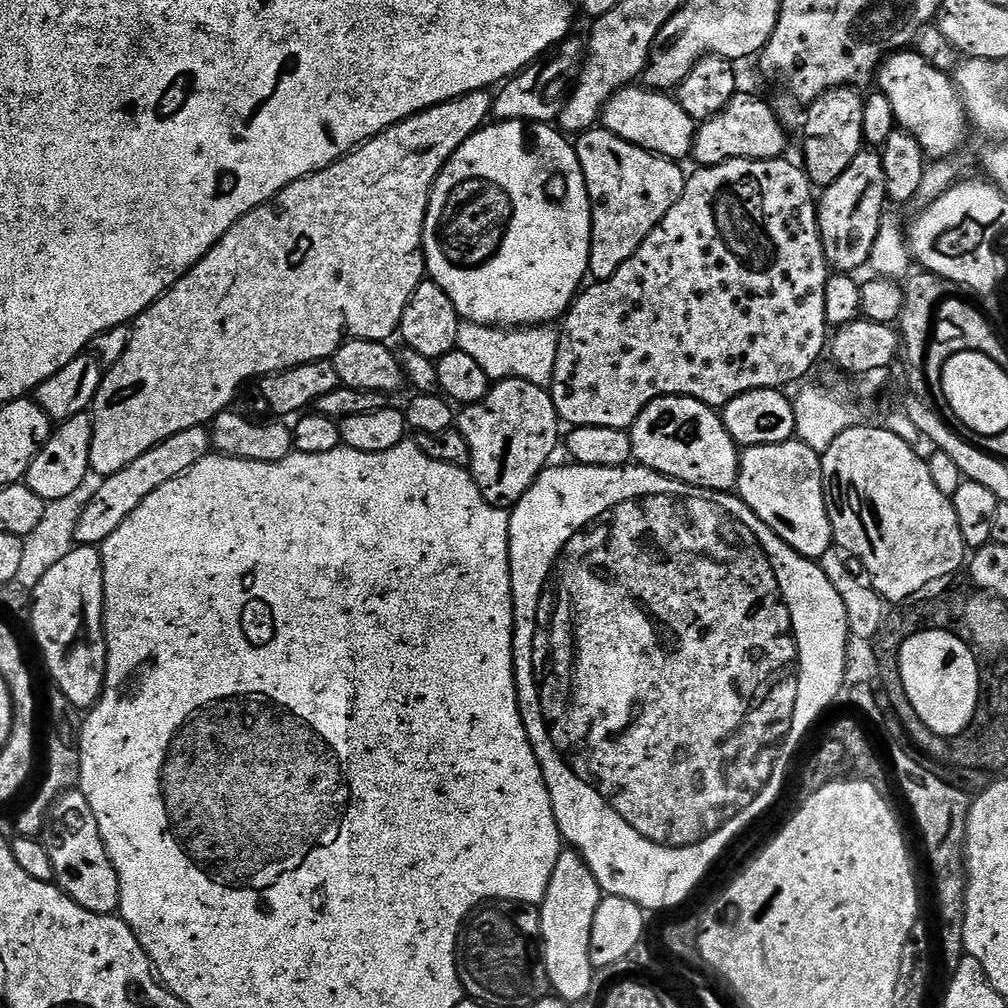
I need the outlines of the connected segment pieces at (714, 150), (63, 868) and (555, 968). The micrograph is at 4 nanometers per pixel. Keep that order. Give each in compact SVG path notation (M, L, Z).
M744 90L737 91L732 101L718 115L703 121L696 129L692 156L702 168L709 168L727 160L778 160L788 148L785 123L777 109Z
M79 790L62 794L52 803L52 809L48 811L48 819L44 821L42 843L50 854L50 862L54 862L55 883L63 888L64 893L74 903L81 904L86 910L103 916L111 916L119 909L118 874L102 842L102 834L94 818L94 810L90 810L86 798Z
M563 849L551 874L540 905L540 954L544 958L549 987L565 1003L582 1001L590 992L596 970L589 960L590 934L594 914L604 893L593 872L575 849Z

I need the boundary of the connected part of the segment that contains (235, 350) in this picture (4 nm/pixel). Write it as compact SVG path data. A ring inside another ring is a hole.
M481 90L427 108L425 112L417 112L415 116L409 116L401 124L390 126L385 132L379 132L371 140L364 141L363 144L353 148L347 156L328 168L323 168L321 172L313 172L310 176L304 176L301 180L287 184L273 200L246 213L173 288L169 288L163 296L156 299L142 315L136 317L131 325L126 354L122 354L122 358L118 358L115 366L103 373L100 389L90 409L91 471L95 475L97 472L97 477L100 478L118 474L118 470L130 466L134 458L142 458L146 450L158 446L166 438L182 430L207 425L219 412L233 407L232 399L235 398L236 391L247 380L255 381L257 378L271 376L274 372L285 372L287 368L297 368L299 364L328 360L335 356L336 351L348 340L388 342L391 336L395 337L399 333L402 314L414 290L426 278L424 223L432 187L436 184L444 164L456 153L458 146L462 146L466 138L470 138L480 128L485 127L486 121L492 116L492 97L491 91Z

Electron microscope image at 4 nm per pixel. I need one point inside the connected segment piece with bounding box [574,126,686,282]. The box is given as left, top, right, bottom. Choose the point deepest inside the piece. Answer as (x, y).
(631, 190)

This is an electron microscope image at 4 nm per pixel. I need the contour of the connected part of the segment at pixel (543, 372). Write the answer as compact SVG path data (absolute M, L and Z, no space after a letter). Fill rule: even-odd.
M469 323L460 329L459 351L468 352L470 358L478 362L486 370L489 378L503 378L514 380L523 378L526 382L534 382L534 386L548 388L554 374L556 351L560 345L557 333L551 332L548 326L493 326L491 324Z

